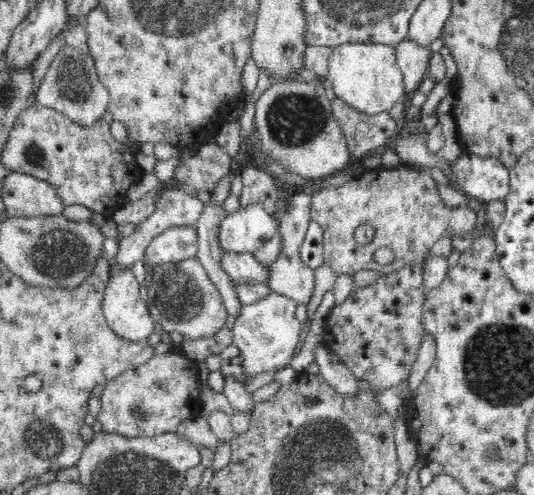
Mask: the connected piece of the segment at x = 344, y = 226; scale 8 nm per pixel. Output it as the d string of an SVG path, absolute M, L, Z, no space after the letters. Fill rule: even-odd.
M401 164L393 169L379 166L373 170L366 170L358 177L341 185L315 191L312 195L310 217L323 230L323 255L324 263L339 275L353 275L361 269L370 269L386 275L403 268L406 264L424 262L430 255L431 247L442 238L451 238L451 235L461 236L471 233L477 222L477 212L466 207L447 207L439 195L436 181L425 171L419 171L415 167ZM362 225L373 227L373 239L365 245L359 245L355 241L355 231ZM381 247L389 247L395 255L395 259L388 265L375 262L373 253Z

